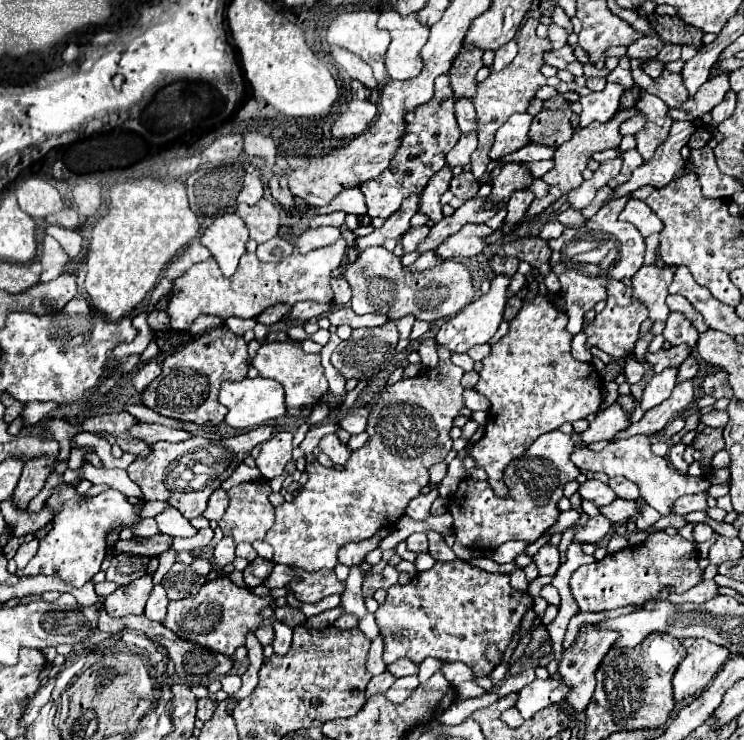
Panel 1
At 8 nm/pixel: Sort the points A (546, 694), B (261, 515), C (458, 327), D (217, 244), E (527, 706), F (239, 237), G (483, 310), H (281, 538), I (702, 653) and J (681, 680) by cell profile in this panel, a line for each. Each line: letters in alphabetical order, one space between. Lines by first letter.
A E
B
C G
D F
H
I J

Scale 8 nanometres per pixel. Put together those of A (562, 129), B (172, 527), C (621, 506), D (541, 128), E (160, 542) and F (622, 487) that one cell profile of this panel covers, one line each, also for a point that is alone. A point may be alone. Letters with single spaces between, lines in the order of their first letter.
A D
B
C
E
F

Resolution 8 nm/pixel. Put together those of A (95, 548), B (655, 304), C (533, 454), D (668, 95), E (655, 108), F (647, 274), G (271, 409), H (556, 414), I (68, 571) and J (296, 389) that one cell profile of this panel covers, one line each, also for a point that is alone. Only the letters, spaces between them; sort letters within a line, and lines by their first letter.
A I
B F
C
D
E
G
H
J

